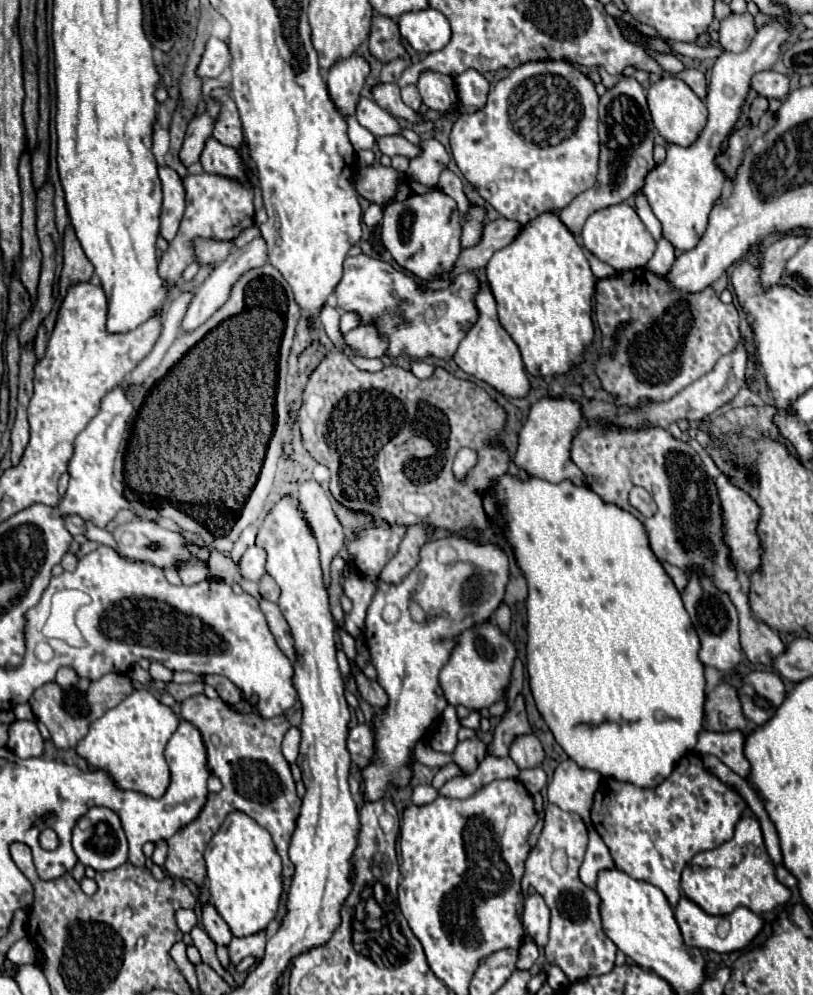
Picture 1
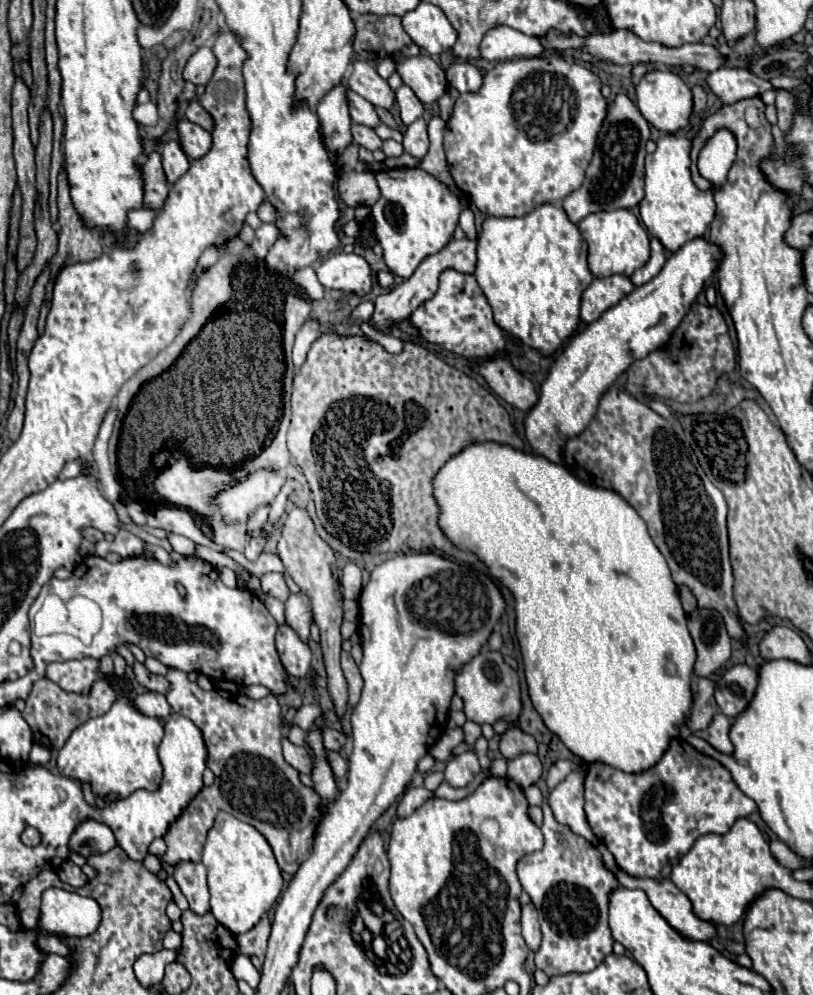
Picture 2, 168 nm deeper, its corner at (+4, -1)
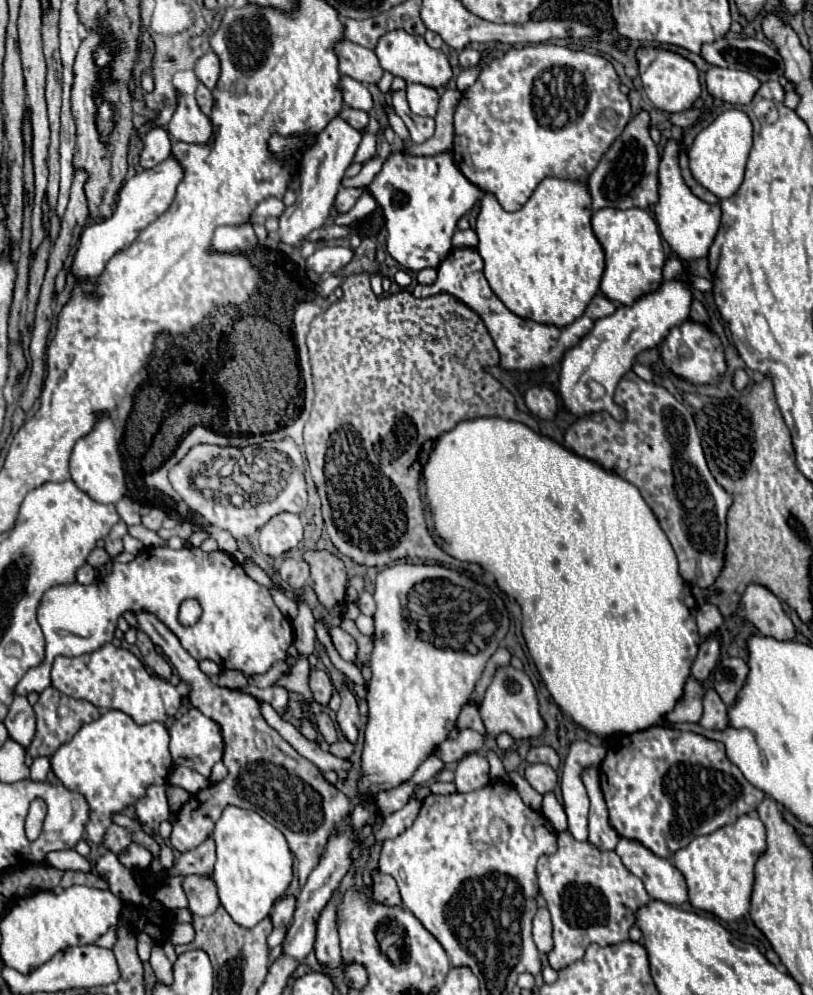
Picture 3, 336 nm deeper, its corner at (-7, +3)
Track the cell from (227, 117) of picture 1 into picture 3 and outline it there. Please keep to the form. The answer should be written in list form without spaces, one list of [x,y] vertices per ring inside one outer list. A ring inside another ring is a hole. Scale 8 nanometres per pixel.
[[[199,84],[197,92],[195,92],[195,98],[197,98],[197,104],[199,104],[201,112],[209,116],[209,114],[211,114],[211,108],[213,108],[213,96],[211,96],[211,90],[209,90],[207,86]]]

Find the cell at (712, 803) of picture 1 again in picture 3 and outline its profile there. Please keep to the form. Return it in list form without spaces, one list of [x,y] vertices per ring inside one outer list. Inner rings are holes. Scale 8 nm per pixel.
[[[669,726],[613,740],[599,766],[599,780],[613,830],[621,838],[641,842],[659,858],[671,858],[693,838],[711,834],[743,814],[753,814],[765,798],[729,762],[721,742]]]

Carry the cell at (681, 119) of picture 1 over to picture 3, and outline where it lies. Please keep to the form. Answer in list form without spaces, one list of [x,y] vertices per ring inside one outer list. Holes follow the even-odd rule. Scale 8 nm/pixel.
[[[639,48],[637,60],[639,60],[639,76],[643,80],[643,90],[655,108],[669,112],[669,114],[677,114],[677,112],[689,110],[693,106],[693,102],[699,98],[699,94],[701,94],[699,72],[683,56],[669,52],[669,50]]]

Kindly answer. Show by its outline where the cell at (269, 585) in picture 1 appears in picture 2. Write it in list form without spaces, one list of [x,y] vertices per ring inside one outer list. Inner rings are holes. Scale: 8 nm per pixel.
[[[270,572],[270,574],[264,574],[264,576],[260,578],[260,582],[262,582],[264,594],[274,596],[274,598],[278,598],[280,602],[286,602],[286,600],[288,600],[290,590],[288,590],[288,586],[286,586],[284,574],[280,574],[280,572]]]

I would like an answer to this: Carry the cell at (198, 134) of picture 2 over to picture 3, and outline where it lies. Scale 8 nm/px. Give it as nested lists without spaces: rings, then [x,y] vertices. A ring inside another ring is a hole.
[[[179,94],[177,102],[179,106],[169,122],[169,134],[173,134],[181,142],[207,144],[213,134],[213,126],[211,120],[199,110],[195,96]]]

